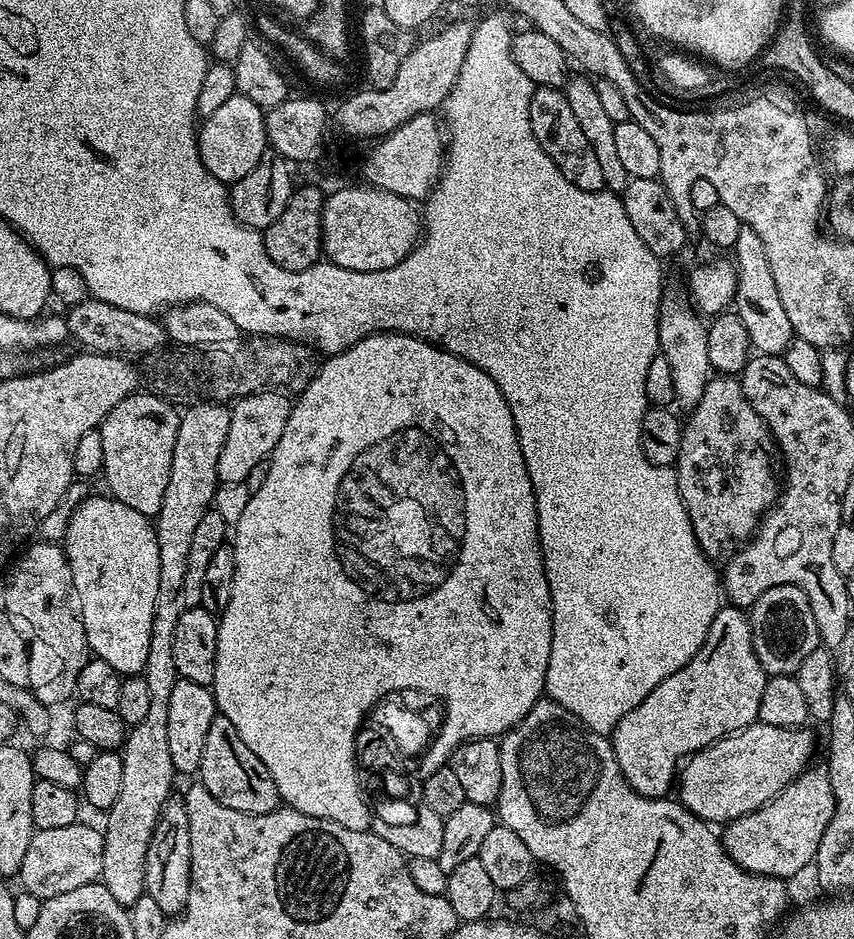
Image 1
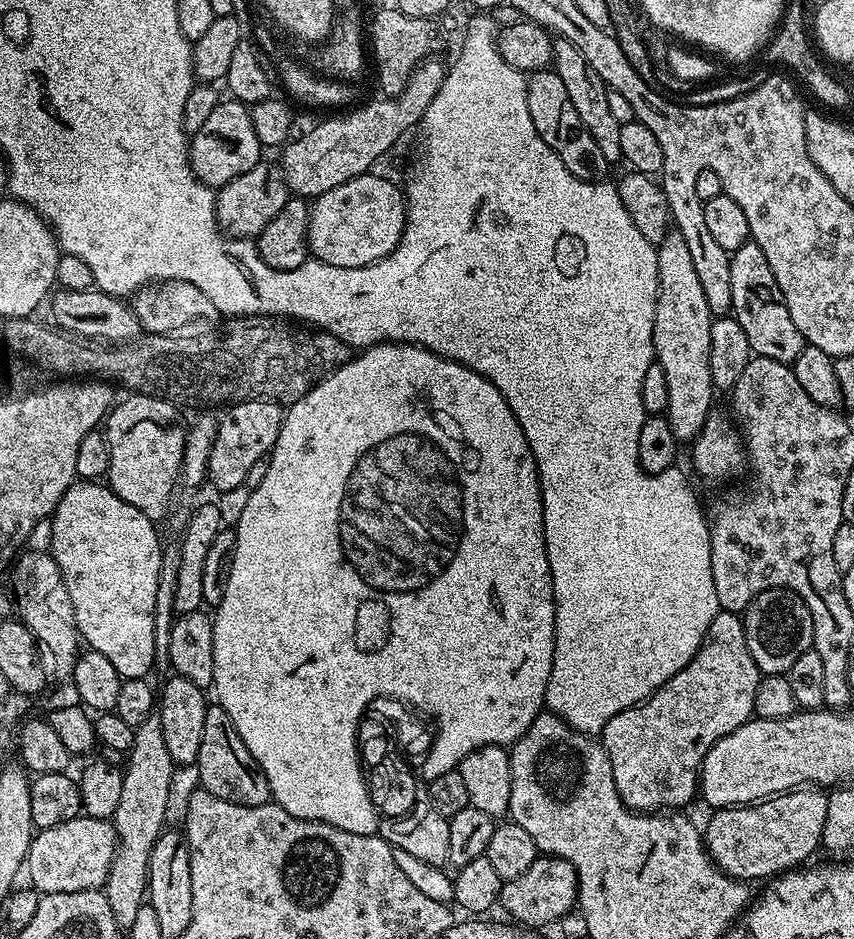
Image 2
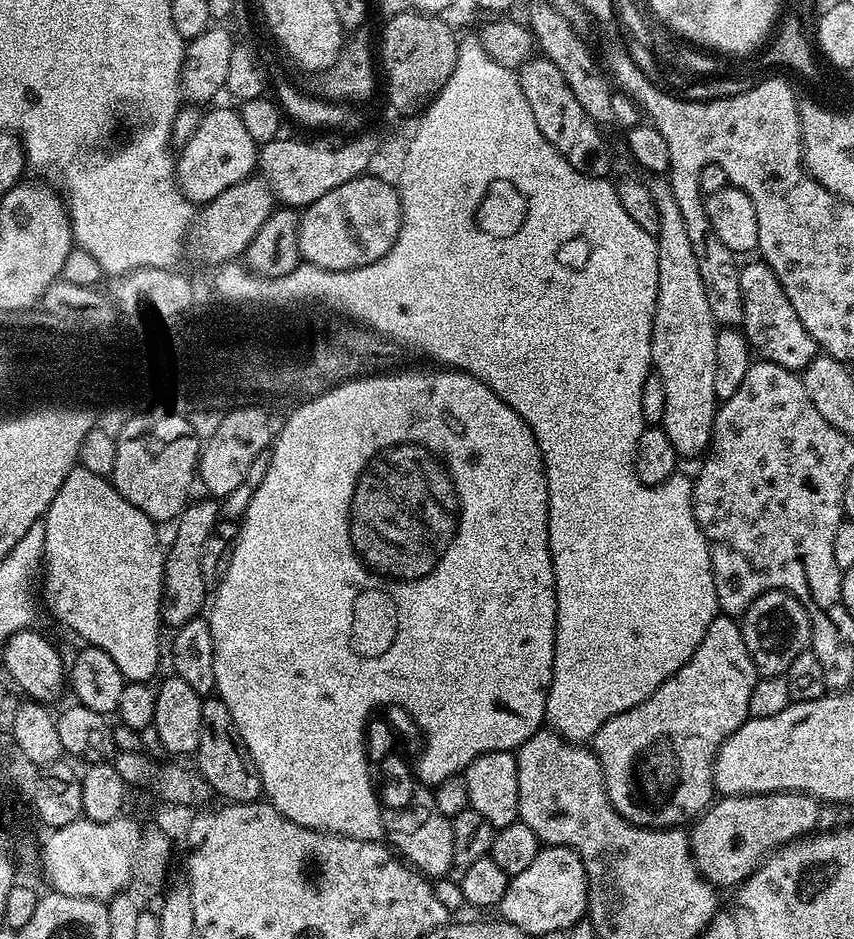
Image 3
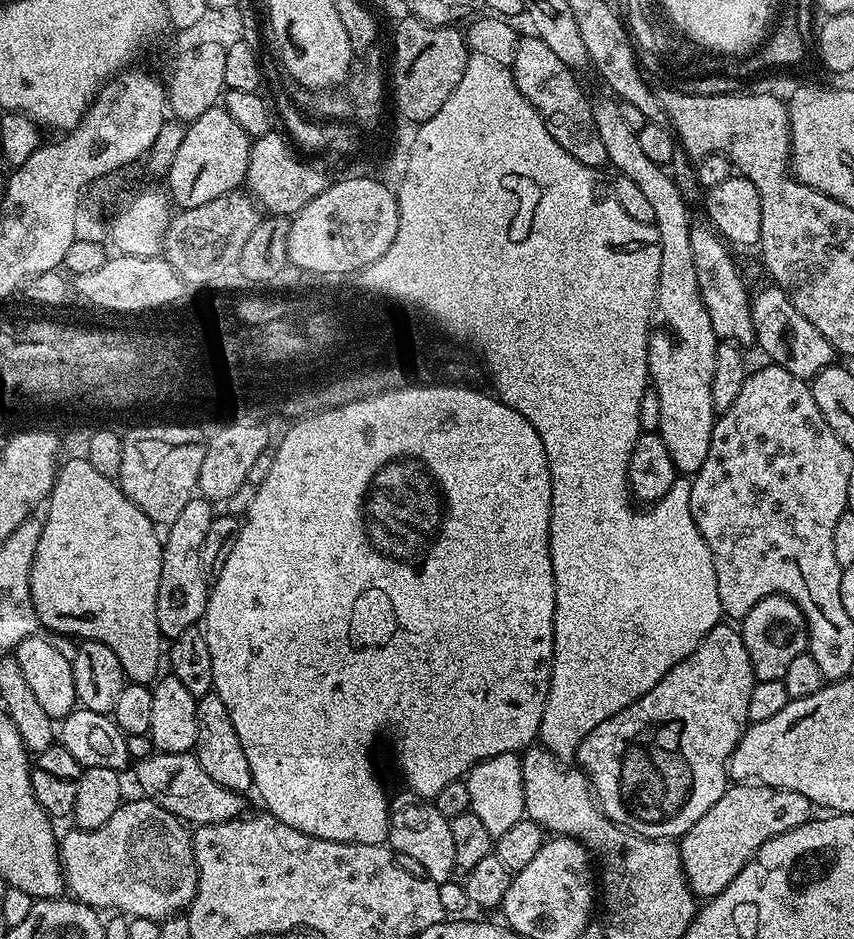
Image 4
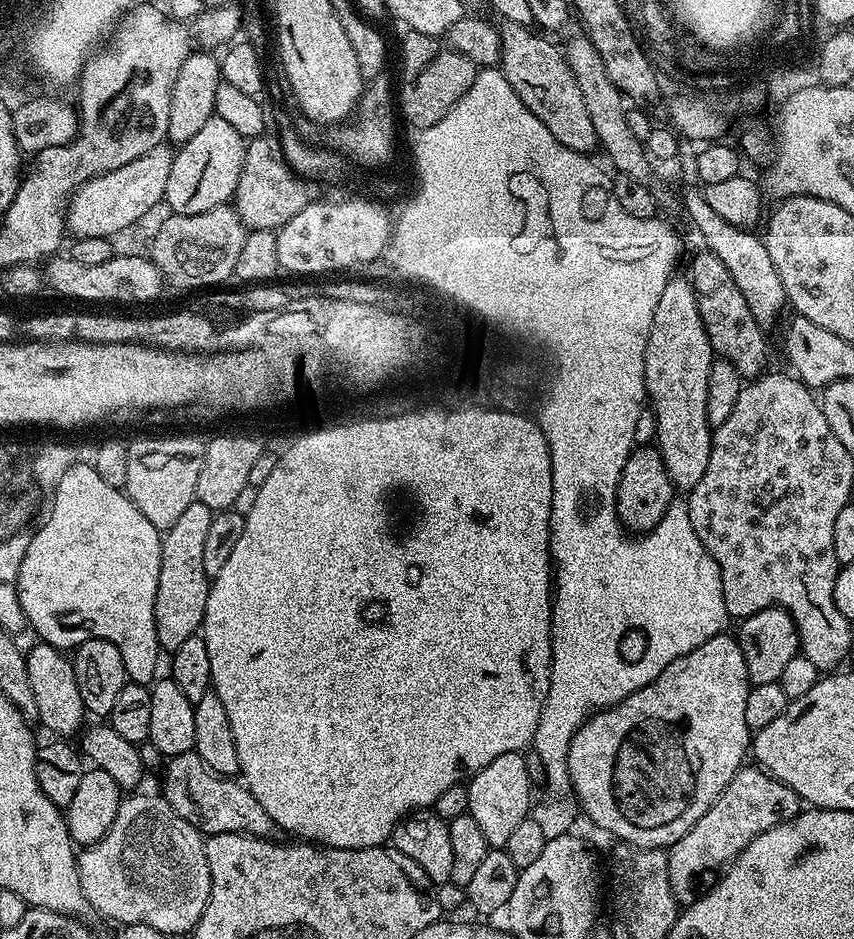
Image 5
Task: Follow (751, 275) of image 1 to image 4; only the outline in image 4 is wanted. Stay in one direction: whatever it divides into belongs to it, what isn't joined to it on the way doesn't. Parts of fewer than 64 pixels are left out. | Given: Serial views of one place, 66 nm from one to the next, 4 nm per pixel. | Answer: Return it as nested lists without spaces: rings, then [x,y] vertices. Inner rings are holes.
[[[769,286],[760,288],[755,293],[751,293],[752,301],[752,321],[754,322],[755,347],[760,347],[768,355],[767,359],[771,363],[777,364],[779,368],[790,370],[794,378],[805,382],[811,382],[814,377],[827,368],[834,360],[834,349],[802,314],[790,302],[790,298],[781,288]]]

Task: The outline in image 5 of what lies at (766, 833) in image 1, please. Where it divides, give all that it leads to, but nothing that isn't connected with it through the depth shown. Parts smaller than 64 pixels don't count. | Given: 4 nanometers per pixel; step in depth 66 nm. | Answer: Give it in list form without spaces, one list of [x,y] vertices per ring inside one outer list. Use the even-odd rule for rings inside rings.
[[[759,766],[748,767],[738,769],[726,790],[718,794],[714,806],[710,806],[710,810],[706,810],[706,814],[702,814],[702,818],[698,818],[698,822],[694,822],[694,826],[667,849],[670,890],[677,905],[693,904],[702,895],[700,883],[707,872],[723,869],[757,834],[801,811],[801,798],[793,788]]]

